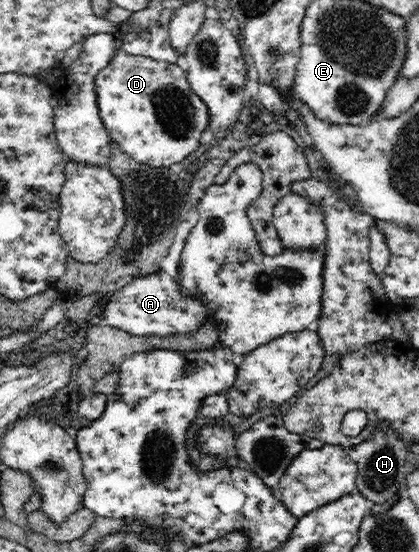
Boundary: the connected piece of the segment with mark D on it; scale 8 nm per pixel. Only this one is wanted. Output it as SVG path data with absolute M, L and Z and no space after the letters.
M119 49L115 54L111 66L97 76L97 95L101 119L112 142L137 162L151 167L169 168L183 162L198 150L203 134L213 122L209 105L191 89L182 63L153 60L147 56L129 54L123 49Z

